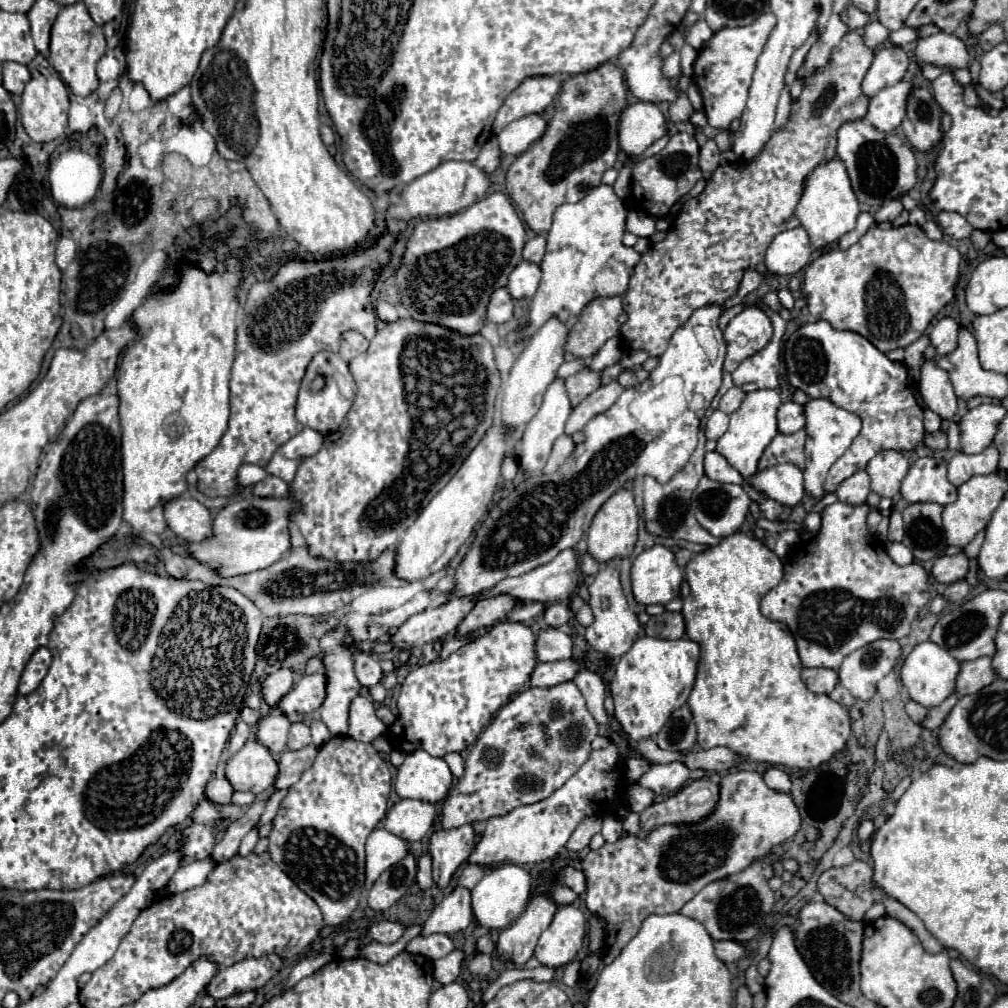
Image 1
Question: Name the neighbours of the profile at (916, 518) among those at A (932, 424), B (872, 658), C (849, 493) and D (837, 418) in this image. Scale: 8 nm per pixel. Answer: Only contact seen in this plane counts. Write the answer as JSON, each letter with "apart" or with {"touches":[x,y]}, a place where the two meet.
{"A":"apart","B":"apart","C":"apart","D":"apart"}

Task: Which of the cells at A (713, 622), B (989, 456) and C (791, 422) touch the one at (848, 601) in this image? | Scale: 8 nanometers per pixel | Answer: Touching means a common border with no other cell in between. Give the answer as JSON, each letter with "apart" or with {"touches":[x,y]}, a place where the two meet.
{"A":{"touches":[776,619]},"B":"apart","C":"apart"}

